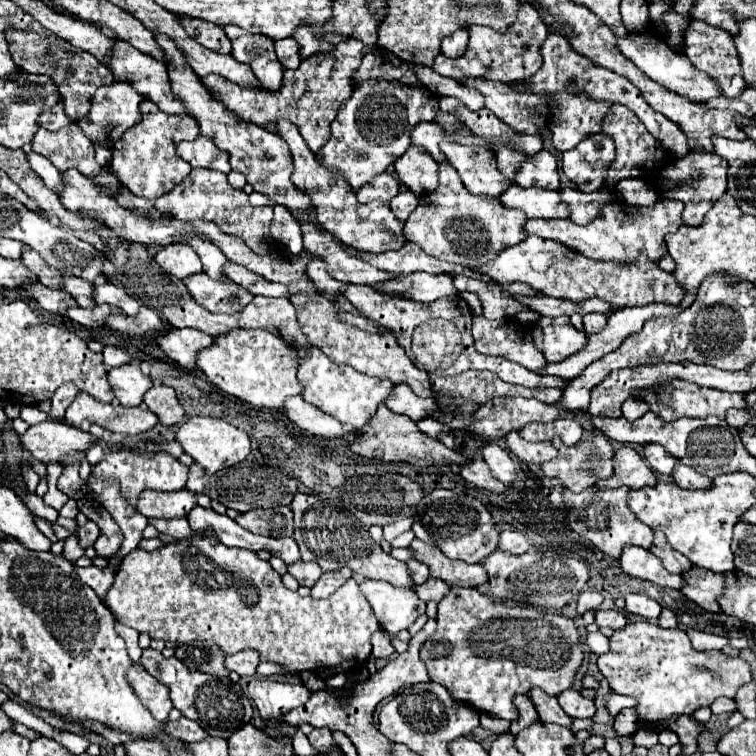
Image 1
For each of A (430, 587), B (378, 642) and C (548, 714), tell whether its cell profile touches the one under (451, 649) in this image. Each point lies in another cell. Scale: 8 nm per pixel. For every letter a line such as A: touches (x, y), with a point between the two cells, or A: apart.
A: touches (444, 595)
B: apart
C: touches (541, 690)

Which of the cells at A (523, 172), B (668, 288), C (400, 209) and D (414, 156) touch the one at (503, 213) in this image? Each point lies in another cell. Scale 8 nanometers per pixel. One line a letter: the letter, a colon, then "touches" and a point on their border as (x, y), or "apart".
A: apart
B: touches (500, 251)
C: touches (414, 209)
D: touches (437, 182)

